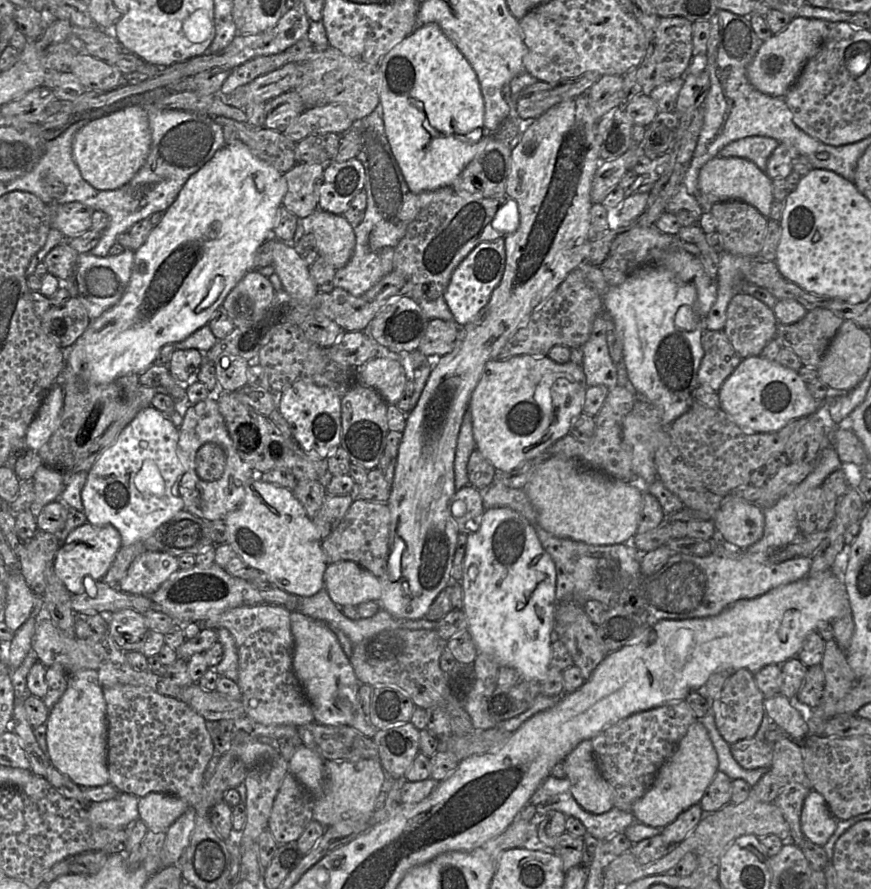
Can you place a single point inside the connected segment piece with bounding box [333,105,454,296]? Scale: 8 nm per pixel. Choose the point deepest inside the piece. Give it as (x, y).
(391, 206)

